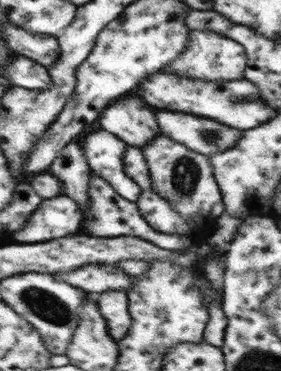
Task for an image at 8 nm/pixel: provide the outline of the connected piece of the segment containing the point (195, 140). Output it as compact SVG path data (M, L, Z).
M158 110L155 117L161 134L208 157L232 148L243 135L243 130L190 113Z

